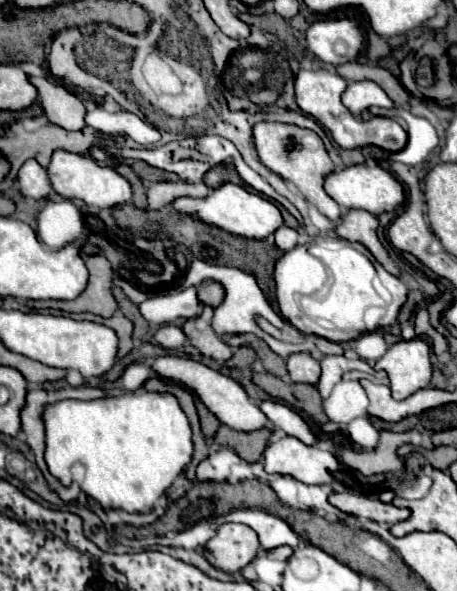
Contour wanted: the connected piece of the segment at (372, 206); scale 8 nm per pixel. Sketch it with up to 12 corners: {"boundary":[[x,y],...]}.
{"boundary":[[347,166],[325,176],[343,208],[371,214],[403,204],[403,186],[381,166]]}

